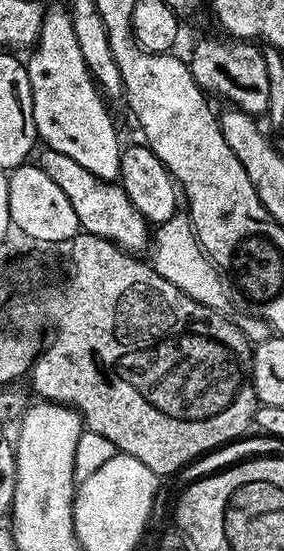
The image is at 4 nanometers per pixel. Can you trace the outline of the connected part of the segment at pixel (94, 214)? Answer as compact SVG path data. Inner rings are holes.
M42 147L39 167L71 198L71 206L75 209L75 218L79 218L81 232L89 232L92 236L107 238L113 244L118 244L124 252L141 254L151 244L151 224L128 200L127 194L120 183L101 180L91 170L76 164L75 160L65 154L57 153L55 149Z

